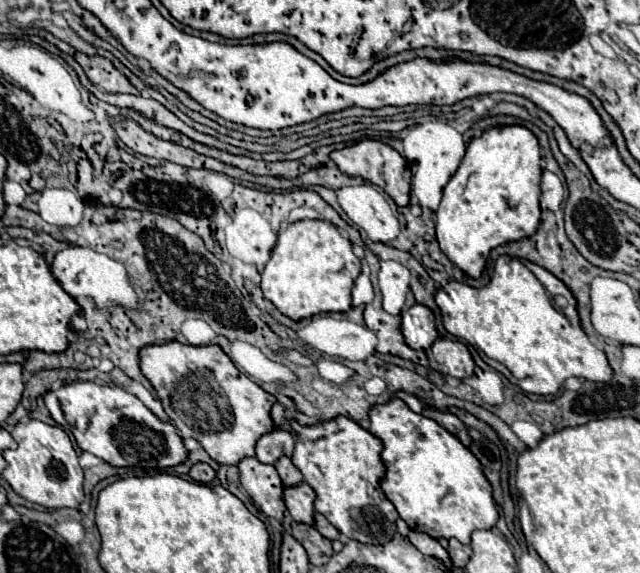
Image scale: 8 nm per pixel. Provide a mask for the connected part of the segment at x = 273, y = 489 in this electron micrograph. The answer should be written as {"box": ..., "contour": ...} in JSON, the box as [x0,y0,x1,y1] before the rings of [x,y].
{"box":[237,458,285,524],"contour":[[[245,458],[237,464],[241,486],[255,500],[259,510],[281,524],[285,524],[283,482],[271,464],[263,464],[257,458]]]}

